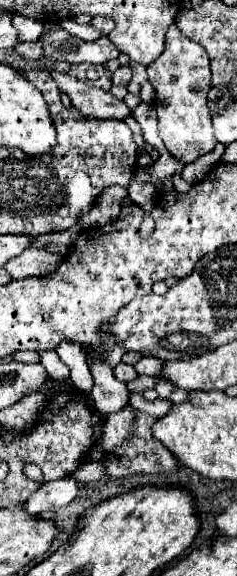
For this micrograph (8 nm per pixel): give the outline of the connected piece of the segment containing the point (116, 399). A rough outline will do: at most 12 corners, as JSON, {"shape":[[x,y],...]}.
{"shape":[[91,365],[95,409],[105,415],[123,409],[129,389],[113,369]]}

